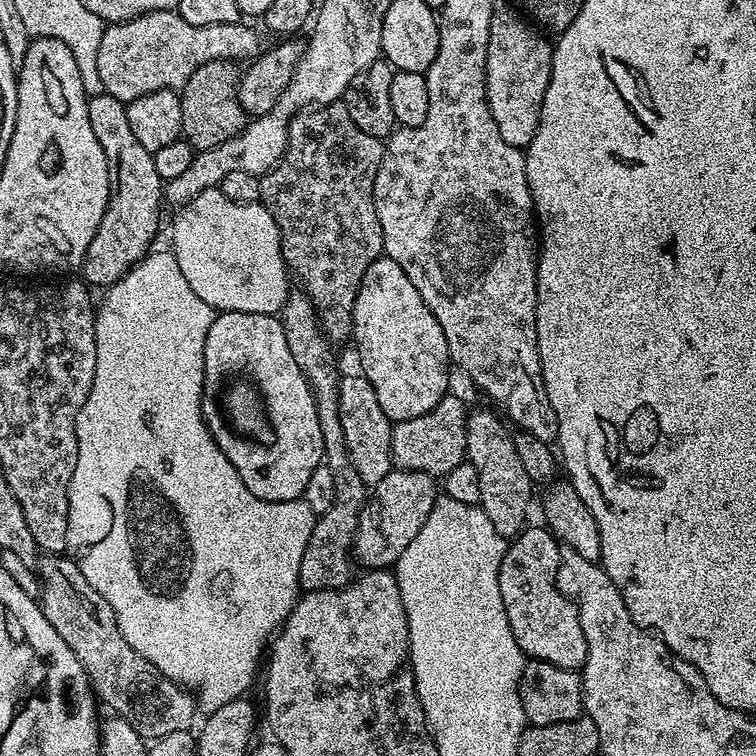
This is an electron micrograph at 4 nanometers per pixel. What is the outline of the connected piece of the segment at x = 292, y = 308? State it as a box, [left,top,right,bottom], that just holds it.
[278,291,366,592]

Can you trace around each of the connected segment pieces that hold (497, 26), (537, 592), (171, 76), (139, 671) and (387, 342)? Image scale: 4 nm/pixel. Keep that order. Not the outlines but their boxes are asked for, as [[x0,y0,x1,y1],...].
[[486,2,553,150],[498,527,586,670],[98,10,262,102],[38,554,198,742],[352,256,449,420]]

